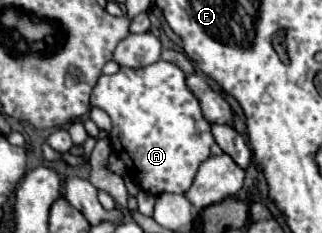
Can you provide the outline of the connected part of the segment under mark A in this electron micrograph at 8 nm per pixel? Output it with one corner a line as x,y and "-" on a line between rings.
157,61
143,69
121,67
115,75
101,75
91,93
91,107
99,107
111,117
113,129
109,139
115,155
123,159
129,177
151,195
165,191
185,193
193,183
193,175
197,173
199,165
211,156
210,148
215,143
211,125
201,115
199,103
193,99
189,87
185,85
185,74
173,63

